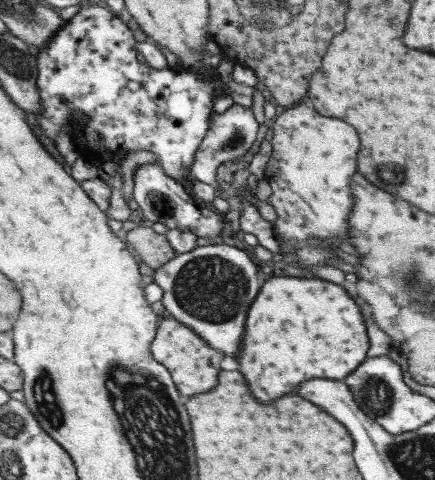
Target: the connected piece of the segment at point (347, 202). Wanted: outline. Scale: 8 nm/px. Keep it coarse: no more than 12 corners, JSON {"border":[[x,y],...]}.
{"border":[[303,102],[273,118],[264,180],[299,267],[337,258],[361,148]]}

